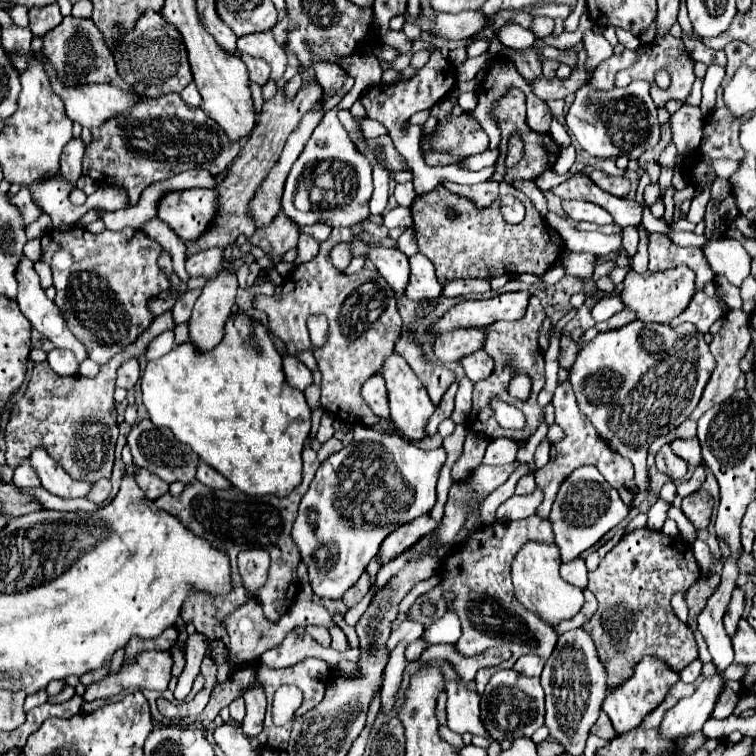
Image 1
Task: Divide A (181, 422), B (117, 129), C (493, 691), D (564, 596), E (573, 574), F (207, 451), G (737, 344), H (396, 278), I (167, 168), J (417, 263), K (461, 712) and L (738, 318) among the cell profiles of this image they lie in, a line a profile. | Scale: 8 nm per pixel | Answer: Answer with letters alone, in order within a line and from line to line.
A F
B I
C
D
E
G L
H
J
K

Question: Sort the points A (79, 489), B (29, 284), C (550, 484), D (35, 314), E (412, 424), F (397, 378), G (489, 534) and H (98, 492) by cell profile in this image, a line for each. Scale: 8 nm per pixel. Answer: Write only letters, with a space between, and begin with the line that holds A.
A
B D
C
E F
G
H

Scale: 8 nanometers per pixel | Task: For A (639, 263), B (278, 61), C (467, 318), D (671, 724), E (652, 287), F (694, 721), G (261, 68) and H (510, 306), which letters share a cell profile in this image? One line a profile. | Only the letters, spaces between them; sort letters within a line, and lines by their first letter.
A
B
C H
D F
E
G

